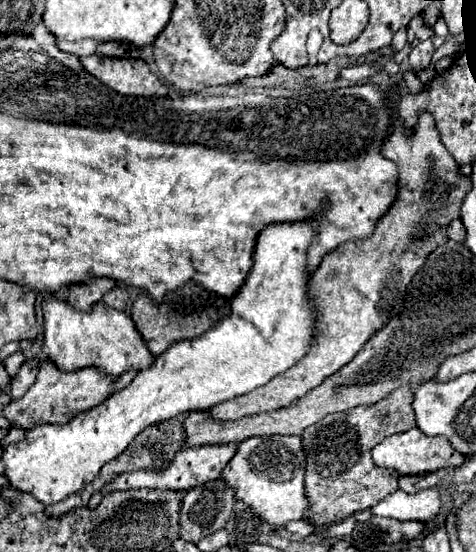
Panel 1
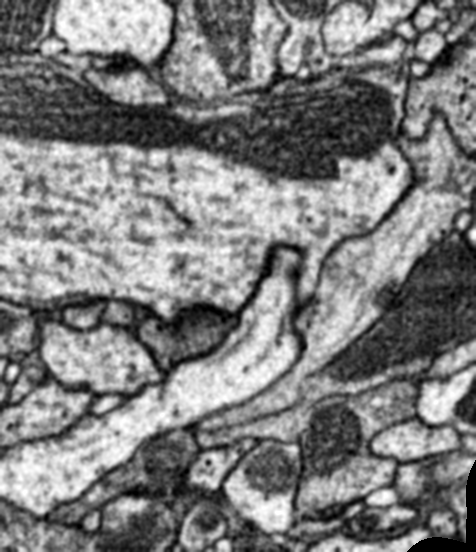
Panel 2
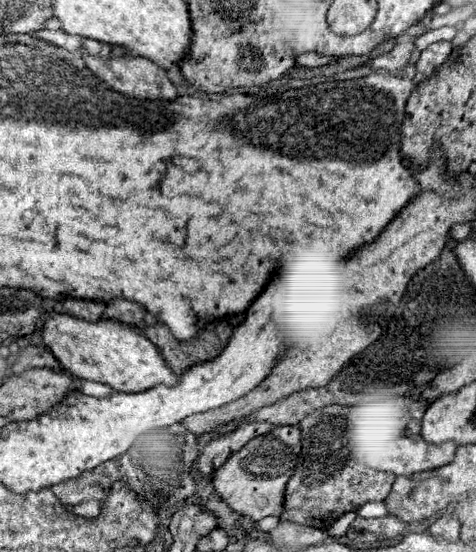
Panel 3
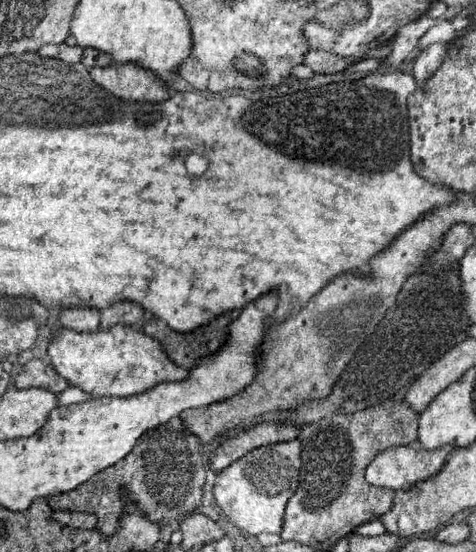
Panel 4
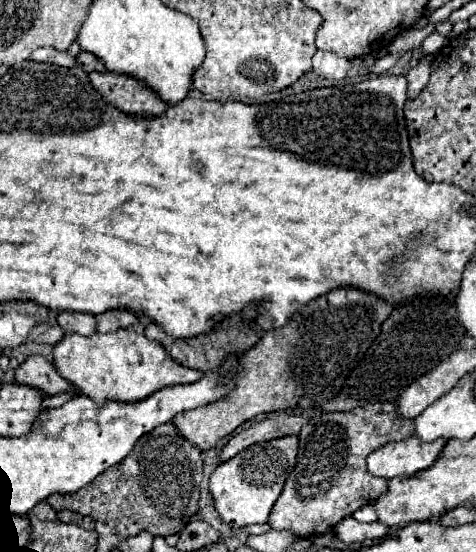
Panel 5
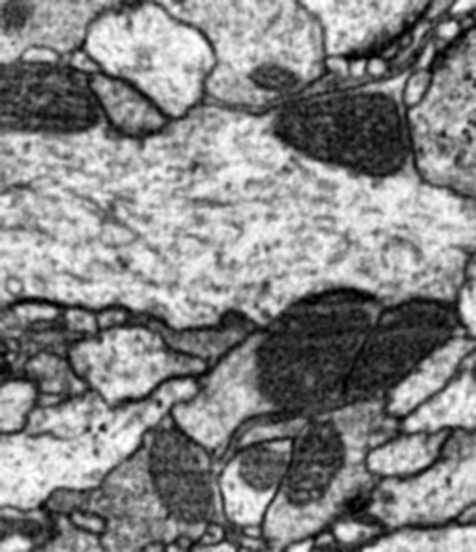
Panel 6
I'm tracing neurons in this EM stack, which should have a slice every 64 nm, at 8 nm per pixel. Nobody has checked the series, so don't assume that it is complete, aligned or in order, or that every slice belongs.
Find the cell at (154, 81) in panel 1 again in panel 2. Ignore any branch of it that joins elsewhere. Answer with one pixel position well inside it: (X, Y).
(135, 89)

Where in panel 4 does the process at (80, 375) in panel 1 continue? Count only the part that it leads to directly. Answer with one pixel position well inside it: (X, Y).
(21, 413)

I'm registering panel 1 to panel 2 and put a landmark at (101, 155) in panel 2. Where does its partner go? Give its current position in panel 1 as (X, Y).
(102, 142)

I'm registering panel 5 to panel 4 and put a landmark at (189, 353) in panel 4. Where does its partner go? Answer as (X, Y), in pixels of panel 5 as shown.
(190, 354)

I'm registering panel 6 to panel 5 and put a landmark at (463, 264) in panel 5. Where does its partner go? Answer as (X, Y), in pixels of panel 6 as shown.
(461, 257)

